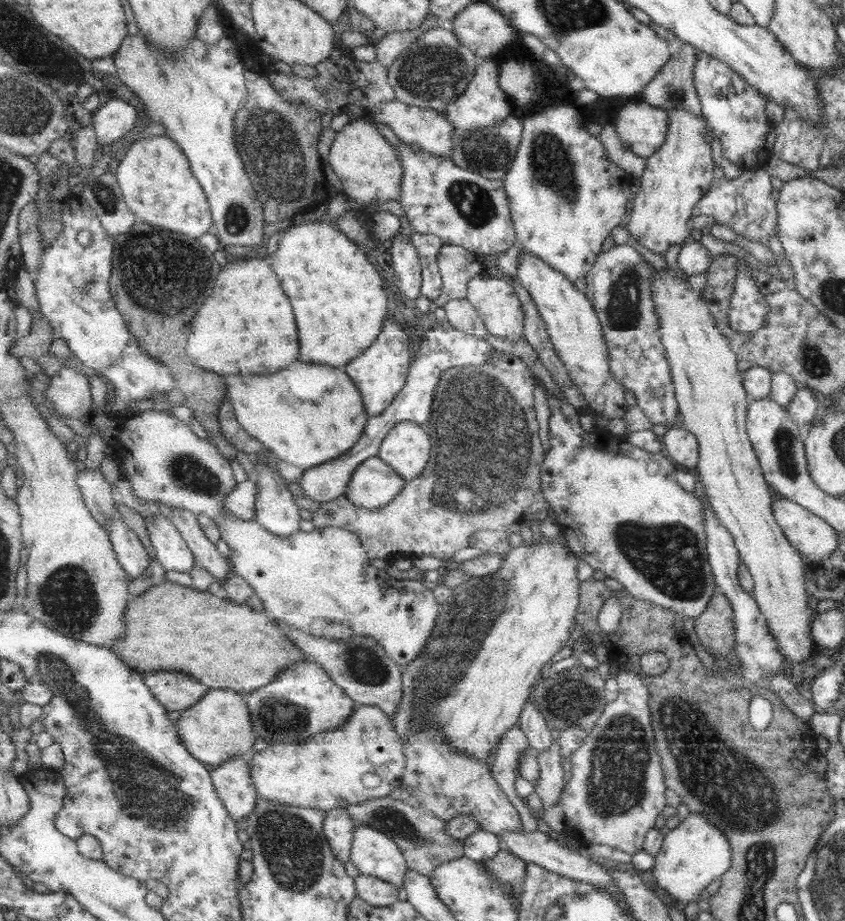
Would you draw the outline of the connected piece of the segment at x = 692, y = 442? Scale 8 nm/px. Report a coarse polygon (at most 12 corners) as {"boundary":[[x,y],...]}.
{"boundary":[[678,426],[662,439],[679,466],[695,471],[700,444],[690,429]]}

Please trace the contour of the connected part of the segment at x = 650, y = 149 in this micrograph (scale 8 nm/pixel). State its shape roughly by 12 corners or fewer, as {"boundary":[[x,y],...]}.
{"boundary":[[642,100],[622,107],[622,141],[647,160],[670,138],[669,112]]}

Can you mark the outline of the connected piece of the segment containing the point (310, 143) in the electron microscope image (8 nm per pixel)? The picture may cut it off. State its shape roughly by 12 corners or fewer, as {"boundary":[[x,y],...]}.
{"boundary":[[247,70],[236,140],[267,224],[335,193],[324,113]]}

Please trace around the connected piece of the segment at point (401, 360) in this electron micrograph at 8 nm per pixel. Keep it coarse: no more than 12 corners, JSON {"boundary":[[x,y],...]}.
{"boundary":[[392,317],[344,370],[369,415],[389,410],[408,384],[410,335]]}

